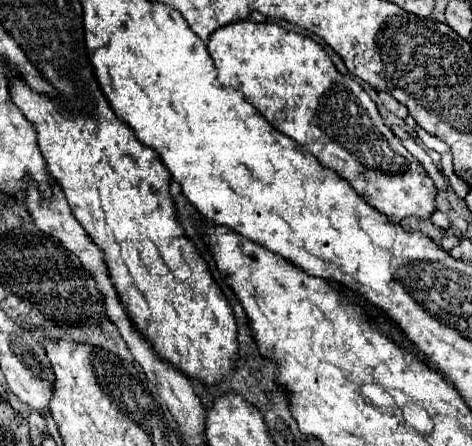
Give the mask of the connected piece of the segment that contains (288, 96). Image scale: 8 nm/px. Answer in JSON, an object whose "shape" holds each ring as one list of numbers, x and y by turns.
{"shape":[[241,20,213,32,213,36,209,36,207,50,215,62,215,68,219,70,221,84,243,92,245,100,261,116,265,116,265,120,273,128,307,148,321,164,325,164,325,168,335,170,357,190,357,194,361,194,381,214,399,222,407,216,429,218,437,210,437,188,427,176,423,164,413,158,405,150,401,140,391,132,391,128,383,124,377,104,359,86,359,82,339,74,327,52,309,36,289,32,279,24,257,24,253,20]]}

